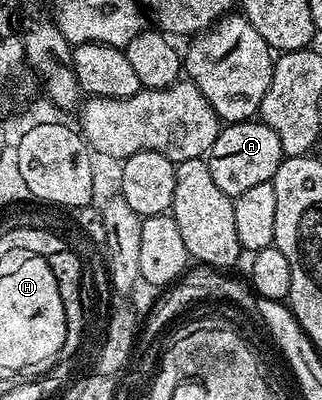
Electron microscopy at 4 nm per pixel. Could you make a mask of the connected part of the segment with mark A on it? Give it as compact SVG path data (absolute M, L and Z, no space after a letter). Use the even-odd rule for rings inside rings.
M250 120L222 125L215 144L211 144L207 161L211 168L211 180L215 180L215 188L234 199L247 192L247 188L255 188L255 184L272 182L284 157L283 144L276 132L266 122Z

